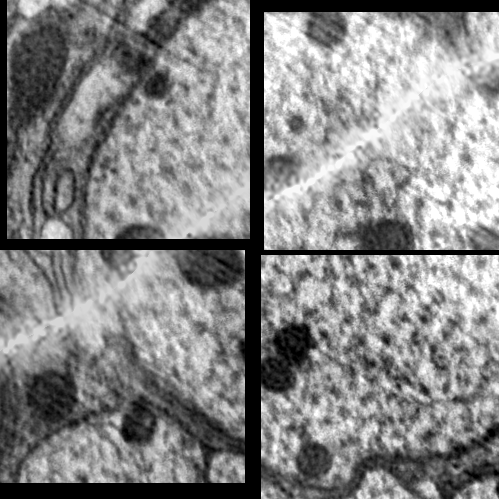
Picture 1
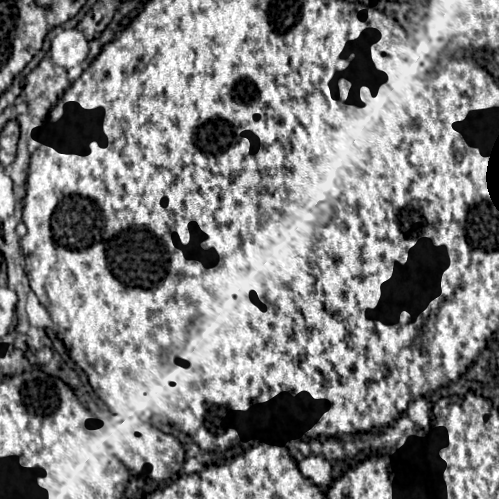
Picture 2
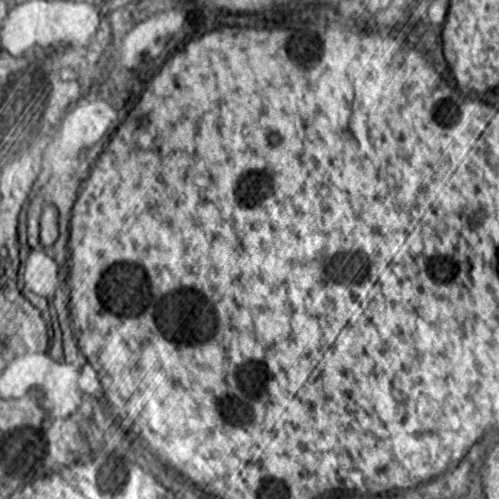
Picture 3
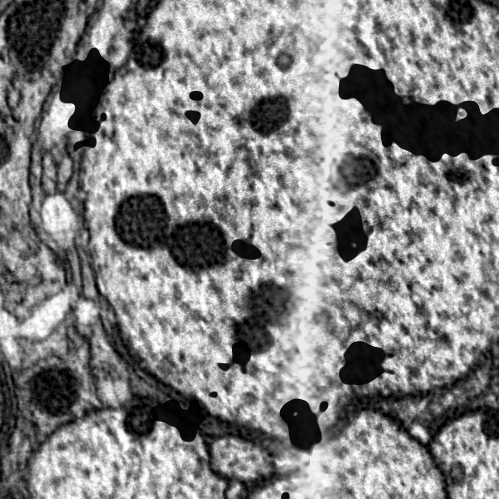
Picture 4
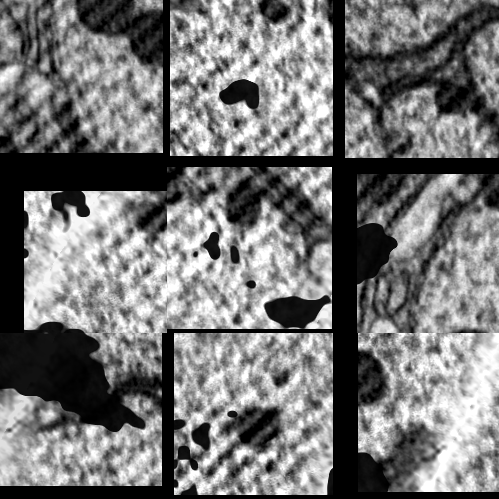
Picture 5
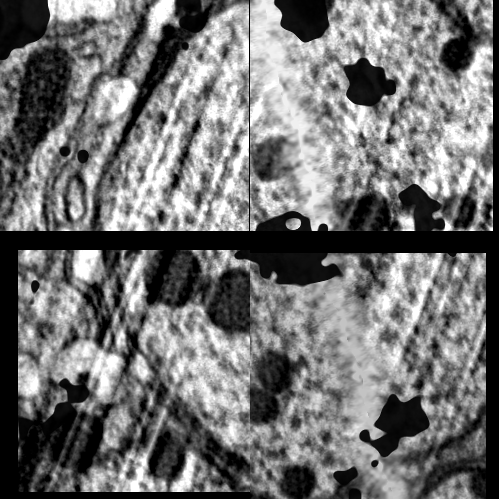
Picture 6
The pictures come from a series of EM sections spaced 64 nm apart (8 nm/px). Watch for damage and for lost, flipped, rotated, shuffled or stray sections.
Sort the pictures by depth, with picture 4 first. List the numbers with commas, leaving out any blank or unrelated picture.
4, 5, 1, 3, 6, 2

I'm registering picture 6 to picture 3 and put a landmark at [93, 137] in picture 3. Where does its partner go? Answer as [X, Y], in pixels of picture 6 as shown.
[117, 112]

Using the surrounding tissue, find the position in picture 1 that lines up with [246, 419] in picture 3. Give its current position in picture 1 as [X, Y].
[288, 386]

